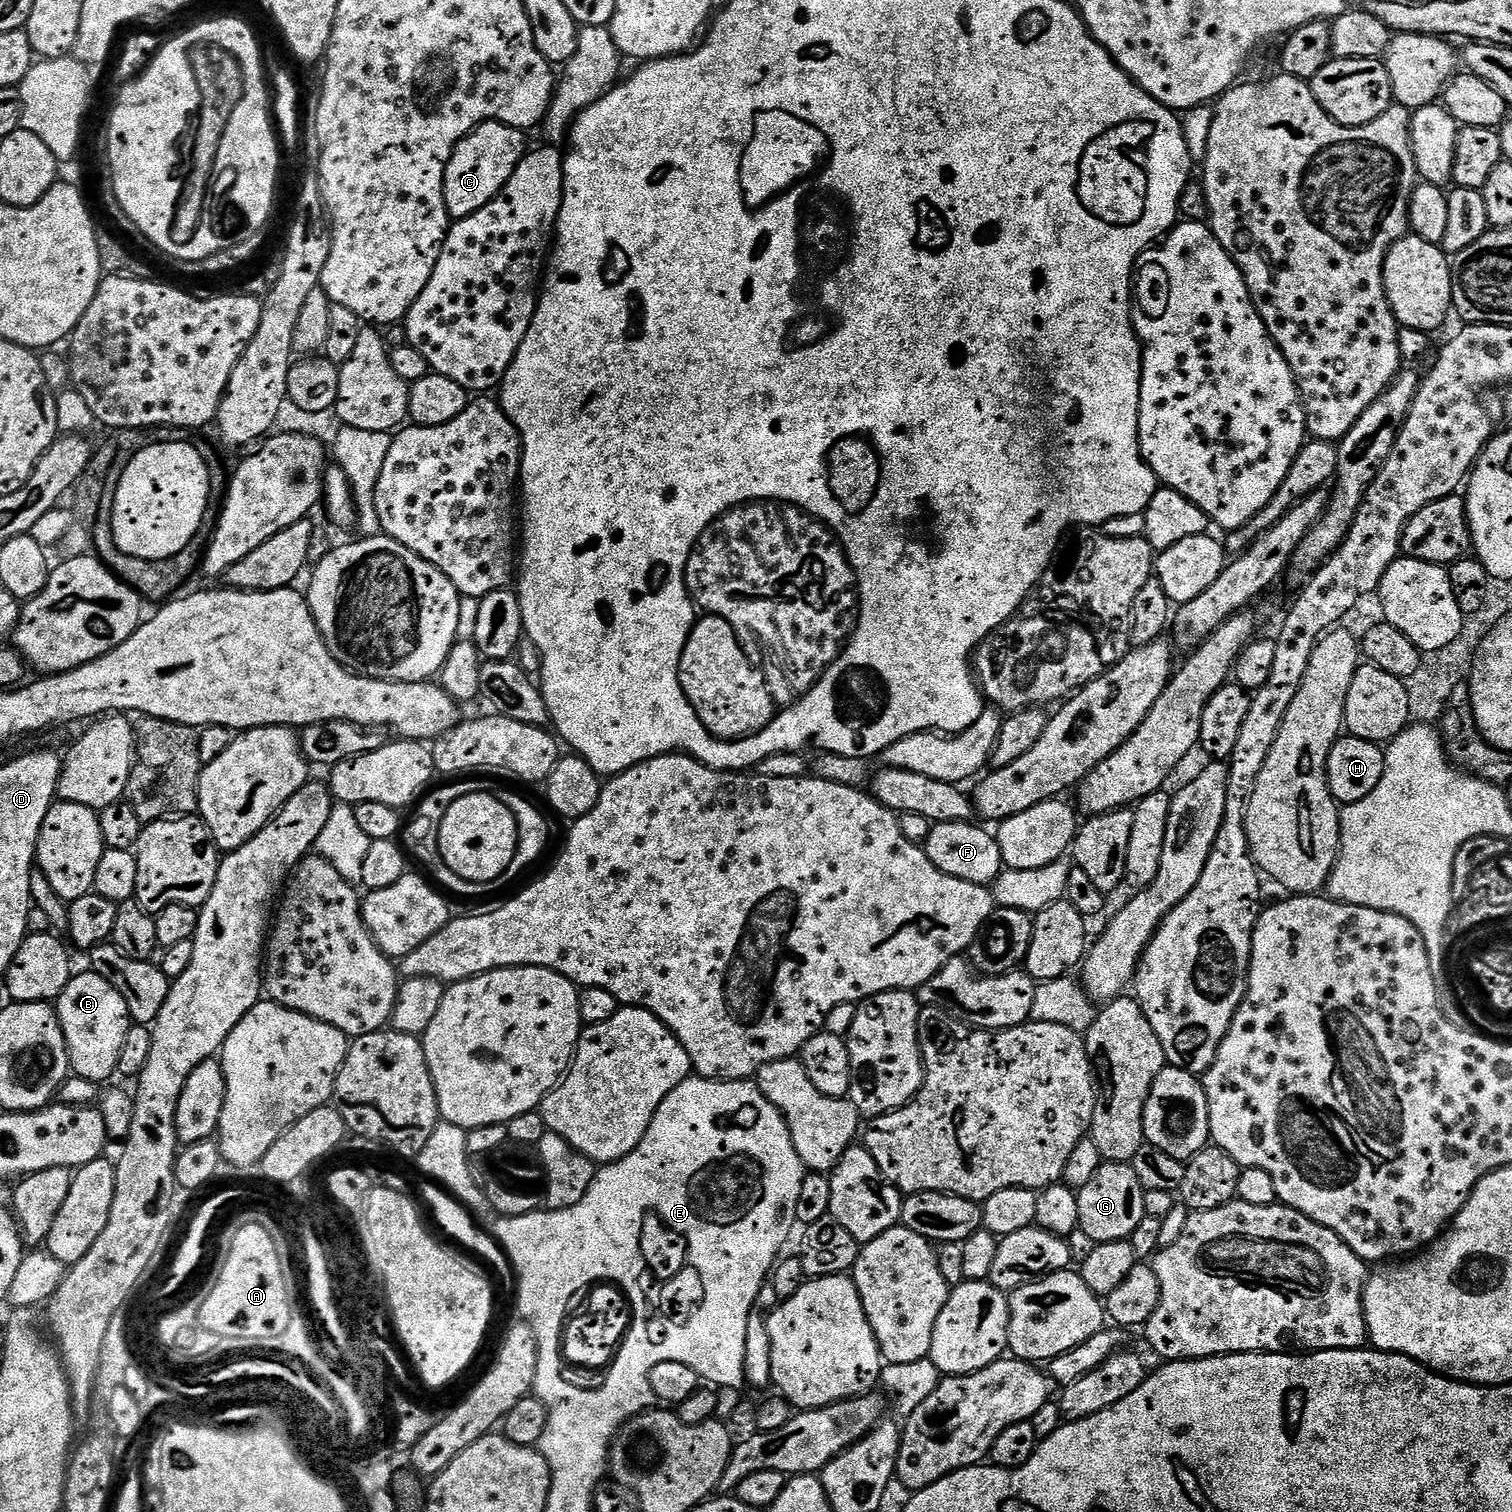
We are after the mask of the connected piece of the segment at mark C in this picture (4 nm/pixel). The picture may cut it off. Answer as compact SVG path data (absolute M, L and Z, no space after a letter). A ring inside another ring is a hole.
M488 120L456 143L444 171L446 210L453 221L465 220L503 193L506 182L510 182L514 170L525 158L524 136L525 133L519 128Z

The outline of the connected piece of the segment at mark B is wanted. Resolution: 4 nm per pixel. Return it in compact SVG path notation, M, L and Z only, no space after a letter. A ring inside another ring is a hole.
M85 970L81 976L80 973L73 975L54 1007L66 1038L71 1071L97 1082L114 1076L118 1054L122 1054L122 1042L126 1042L130 1027L128 1007L122 994L118 994L118 990L114 990L114 986L110 986L110 982L106 982L106 978L97 972Z

